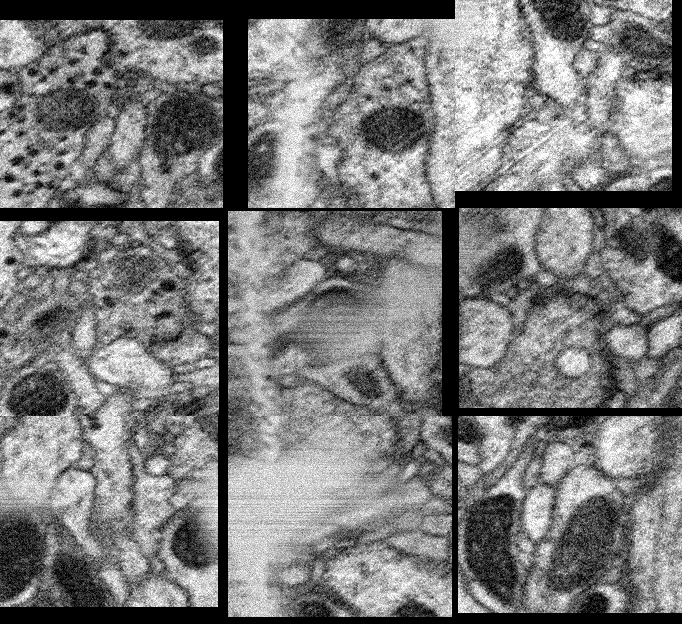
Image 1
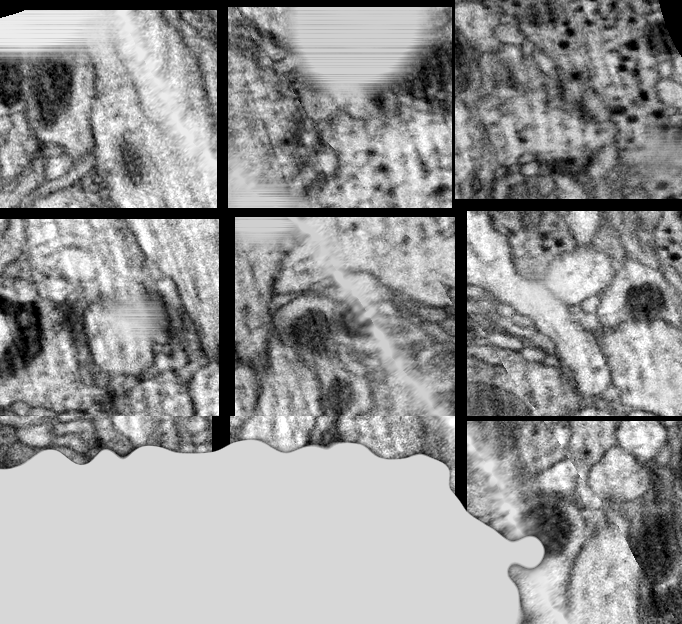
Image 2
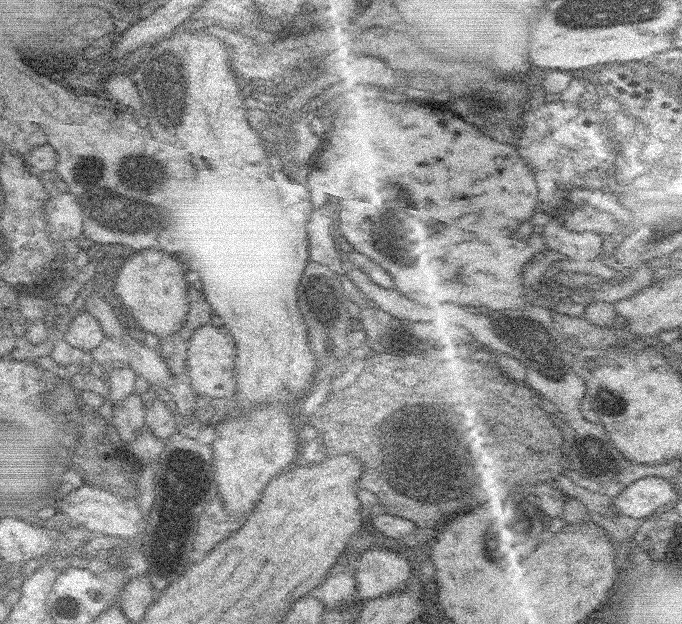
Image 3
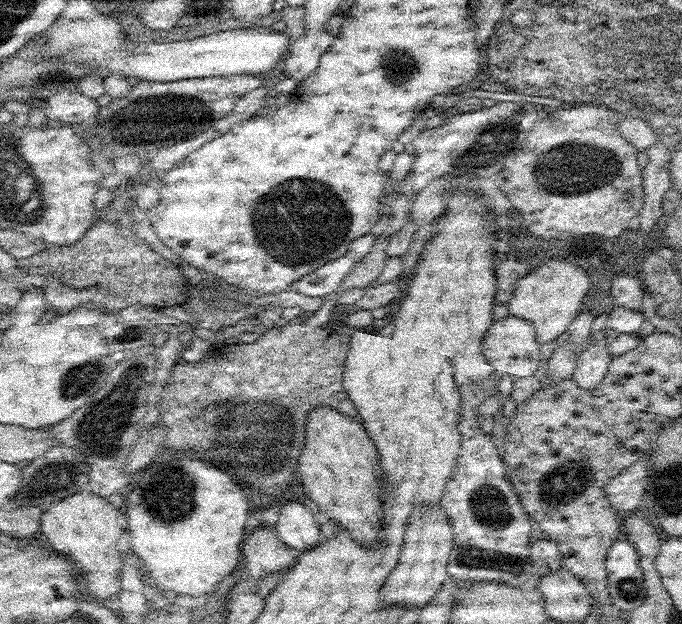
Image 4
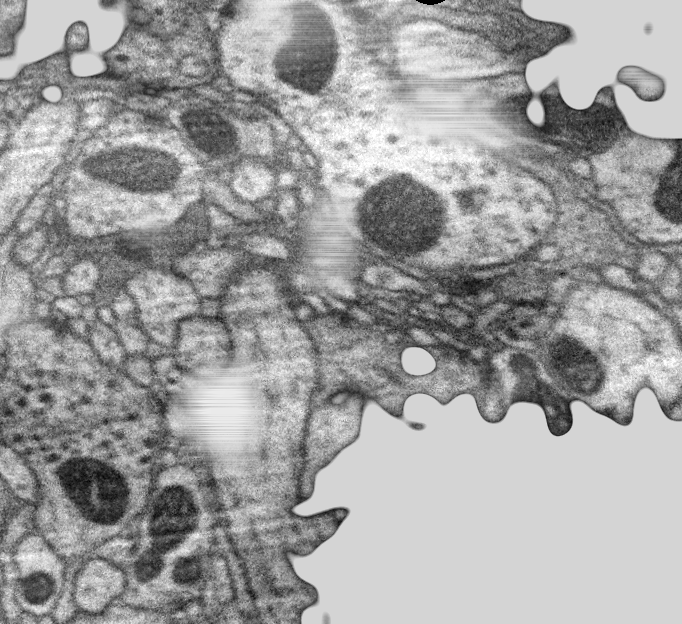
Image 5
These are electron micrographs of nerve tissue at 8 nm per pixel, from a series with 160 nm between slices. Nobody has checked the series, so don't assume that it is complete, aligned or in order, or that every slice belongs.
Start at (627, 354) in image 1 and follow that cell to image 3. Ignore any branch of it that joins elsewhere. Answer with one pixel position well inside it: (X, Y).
(85, 332)

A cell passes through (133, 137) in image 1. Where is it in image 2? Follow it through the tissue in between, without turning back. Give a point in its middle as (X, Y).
(477, 23)

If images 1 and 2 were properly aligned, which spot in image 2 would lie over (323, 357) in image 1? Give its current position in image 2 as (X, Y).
(375, 371)

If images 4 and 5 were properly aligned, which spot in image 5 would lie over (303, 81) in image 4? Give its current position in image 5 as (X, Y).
(397, 79)

